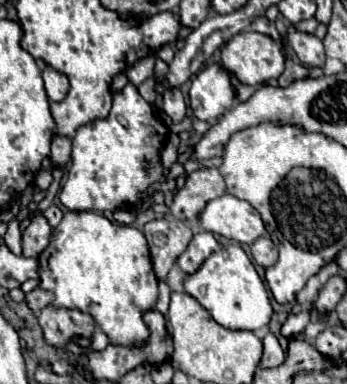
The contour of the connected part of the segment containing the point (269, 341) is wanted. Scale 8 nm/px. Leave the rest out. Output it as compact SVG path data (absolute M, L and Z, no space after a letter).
M266 334L262 344L264 344L264 352L262 352L262 358L260 358L260 366L262 368L276 368L276 366L280 366L286 356L284 356L284 350L280 348L278 338L274 334Z

